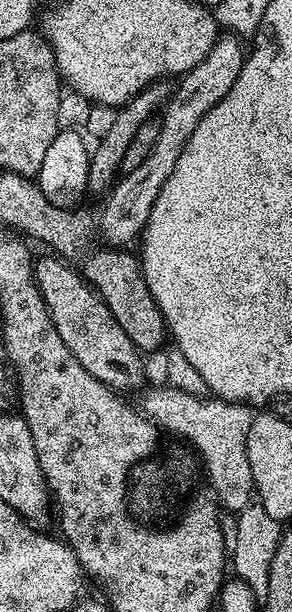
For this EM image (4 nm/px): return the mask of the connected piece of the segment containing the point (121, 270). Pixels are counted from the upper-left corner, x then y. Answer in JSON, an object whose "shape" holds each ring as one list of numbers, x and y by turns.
{"shape":[[100,245,97,251,90,252,81,263,78,263,78,267,102,302,108,306,110,313,114,313,114,321,122,325,126,337,130,337,130,341,134,341,134,345,140,348,141,352,149,353,165,346,164,318,146,285,144,269,137,256,135,259,128,249]]}

